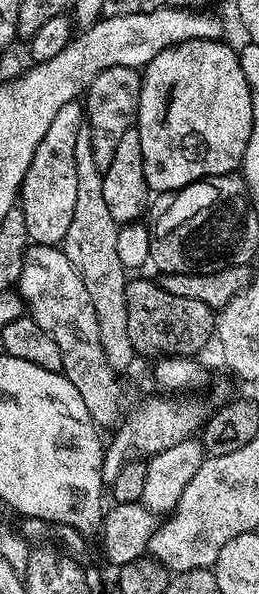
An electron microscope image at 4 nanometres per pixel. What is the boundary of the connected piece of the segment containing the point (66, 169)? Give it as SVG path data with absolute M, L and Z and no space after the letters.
M83 102L64 103L32 155L32 163L22 180L20 208L28 227L28 238L33 244L61 246L65 242L72 223L72 211L76 211L76 143L83 133Z

